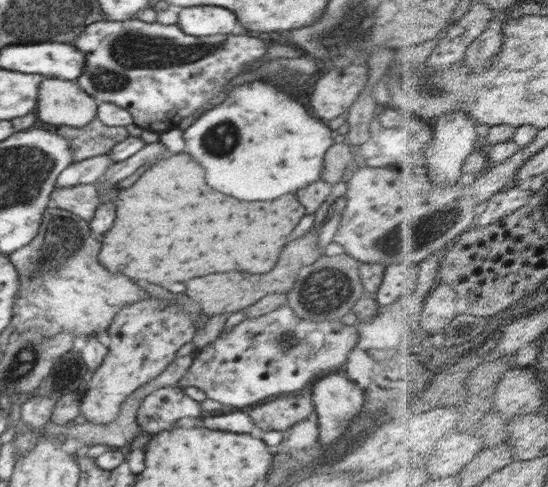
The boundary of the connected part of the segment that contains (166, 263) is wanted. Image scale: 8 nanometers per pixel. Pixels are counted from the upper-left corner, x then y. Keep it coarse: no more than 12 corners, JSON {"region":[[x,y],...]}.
{"region":[[191,183],[119,190],[98,262],[133,281],[267,273],[305,209]]}

